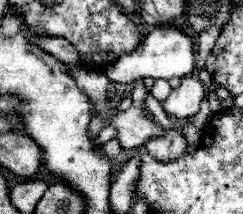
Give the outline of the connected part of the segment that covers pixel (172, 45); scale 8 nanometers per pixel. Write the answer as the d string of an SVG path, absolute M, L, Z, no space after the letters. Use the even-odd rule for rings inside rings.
M168 23L168 27L154 27L146 39L136 47L134 53L124 55L116 63L112 63L106 69L108 79L116 83L132 83L140 77L152 77L152 79L174 79L182 75L192 75L196 71L196 53L194 53L194 39L192 35L186 35L180 27L174 23Z

